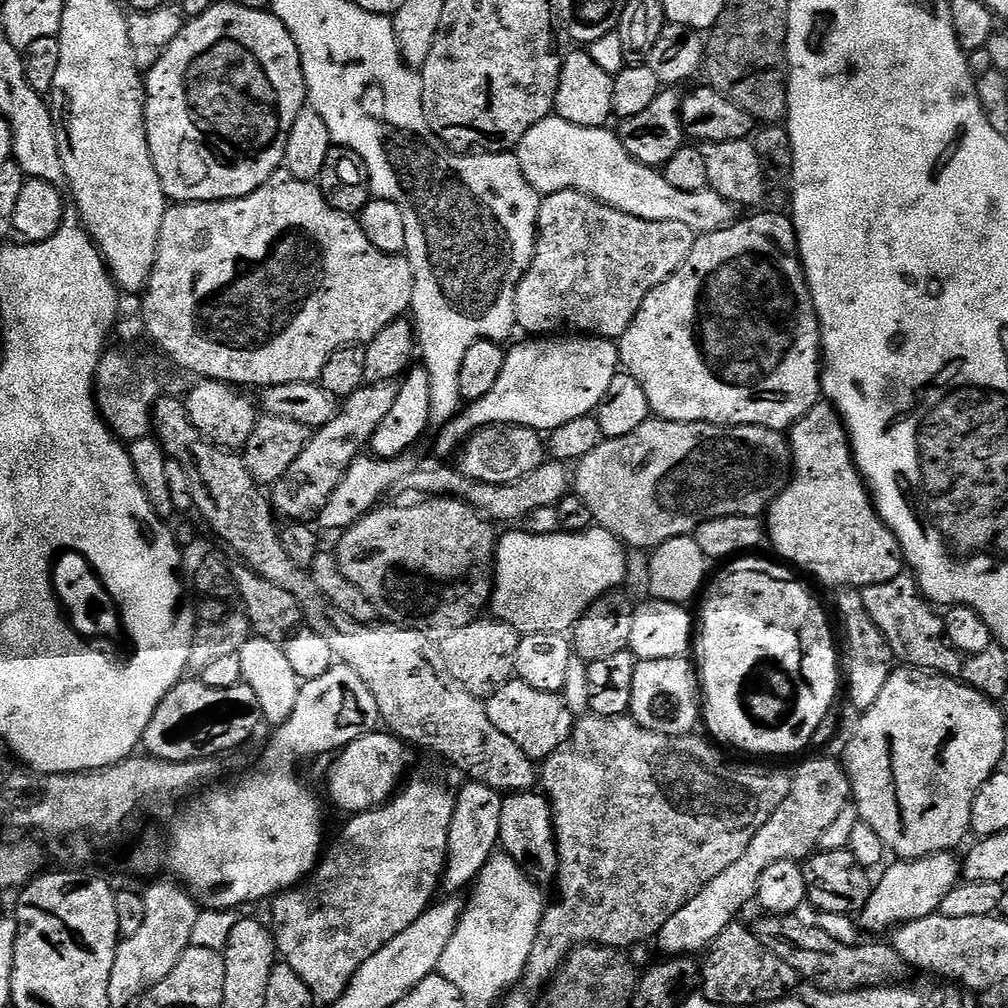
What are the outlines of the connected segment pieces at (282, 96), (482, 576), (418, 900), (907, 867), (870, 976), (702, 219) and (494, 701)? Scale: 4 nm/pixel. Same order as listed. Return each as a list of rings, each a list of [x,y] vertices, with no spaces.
[[[217,2],[201,16],[193,16],[185,23],[178,38],[170,42],[166,54],[162,54],[162,58],[158,58],[156,65],[146,73],[144,94],[144,125],[154,170],[158,170],[162,190],[169,201],[186,204],[201,204],[211,200],[237,200],[258,190],[258,186],[266,183],[275,172],[281,171],[286,154],[286,142],[290,138],[290,126],[294,126],[294,118],[298,118],[298,114],[306,106],[306,89],[300,51],[294,38],[290,38],[290,30],[282,26],[277,16],[258,10],[246,10],[246,6],[238,6],[234,2],[228,2],[228,4]]]
[[[437,496],[421,501],[421,504],[412,504],[409,508],[377,507],[341,535],[344,537],[334,548],[334,555],[340,564],[340,573],[362,590],[370,602],[374,602],[377,613],[387,623],[443,642],[450,638],[450,634],[458,634],[458,630],[477,619],[483,608],[485,611],[489,607],[494,587],[498,532],[475,508],[462,500]]]
[[[409,779],[388,803],[381,804],[379,808],[373,808],[371,812],[361,812],[353,815],[349,819],[352,821],[341,830],[340,837],[333,844],[331,841],[327,845],[320,863],[316,866],[316,871],[299,886],[275,897],[271,901],[272,920],[270,919],[270,924],[274,929],[278,952],[283,963],[289,964],[294,970],[294,974],[298,974],[298,978],[302,978],[302,982],[306,982],[306,986],[312,991],[313,1001],[320,1003],[321,1000],[324,1006],[330,1006],[338,998],[342,998],[342,994],[347,990],[348,984],[355,978],[355,974],[360,967],[371,956],[378,954],[395,936],[402,934],[402,930],[406,930],[414,922],[418,922],[418,918],[424,915],[433,901],[437,899],[436,891],[438,893],[441,891],[444,867],[448,864],[448,839],[450,838],[450,824],[456,809],[456,798],[451,791],[448,793],[440,784],[431,784],[428,780],[411,780]]]
[[[939,852],[933,856],[923,856],[920,860],[892,862],[896,864],[890,865],[885,870],[884,877],[875,881],[864,911],[859,913],[859,927],[865,933],[887,933],[901,924],[937,915],[940,903],[956,887],[962,876],[961,861],[956,861],[954,857],[952,852]]]
[[[771,914],[761,915],[761,920],[754,924],[756,937],[774,954],[778,954],[784,961],[796,971],[797,977],[804,976],[809,985],[813,988],[820,988],[826,992],[852,992],[864,988],[886,988],[889,985],[899,985],[904,979],[903,976],[909,974],[910,968],[892,947],[891,943],[865,944],[860,942],[854,945],[843,945],[835,938],[830,938],[822,930],[816,928],[815,923],[799,920],[799,915],[773,916]]]
[[[553,114],[547,116],[542,122],[538,122],[538,126],[526,130],[526,138],[522,138],[522,142],[514,149],[514,155],[516,161],[522,166],[522,174],[526,182],[530,182],[530,186],[534,186],[534,190],[541,194],[574,190],[592,196],[595,200],[601,200],[614,210],[625,212],[634,218],[642,218],[650,222],[682,222],[690,226],[690,230],[697,234],[717,232],[737,223],[737,205],[722,198],[722,194],[713,192],[709,187],[697,192],[687,192],[670,186],[670,182],[666,182],[663,171],[647,168],[637,160],[632,160],[622,146],[619,135],[615,131],[608,131],[607,127],[574,126],[574,122],[566,122],[561,116]]]
[[[513,678],[506,686],[499,688],[493,696],[488,697],[486,707],[490,714],[490,722],[494,722],[494,726],[498,726],[502,734],[506,734],[506,738],[511,738],[518,745],[518,750],[525,752],[534,762],[543,762],[555,756],[572,738],[574,715],[572,716],[564,698],[563,695],[554,692],[534,690],[534,686],[526,686],[526,682]]]

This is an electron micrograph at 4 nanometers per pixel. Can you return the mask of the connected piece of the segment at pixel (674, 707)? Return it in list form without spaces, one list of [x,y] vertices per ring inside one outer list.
[[[682,656],[639,661],[634,674],[634,694],[630,715],[646,730],[654,730],[654,734],[686,736],[695,733],[696,723],[699,725],[702,720],[702,700],[698,695],[698,672],[693,661]]]

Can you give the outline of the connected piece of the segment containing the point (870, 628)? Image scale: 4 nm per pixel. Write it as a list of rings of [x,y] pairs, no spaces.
[[[844,590],[839,593],[840,596],[836,600],[836,608],[840,611],[840,620],[844,623],[844,644],[842,640],[842,676],[846,681],[846,688],[848,684],[848,696],[852,699],[852,704],[857,710],[863,710],[865,708],[869,708],[870,706],[874,706],[874,702],[878,702],[878,694],[882,694],[882,690],[886,686],[886,682],[892,677],[892,673],[894,671],[894,657],[892,655],[892,651],[890,650],[890,642],[886,642],[886,638],[882,638],[882,630],[878,630],[878,626],[874,626],[874,618],[870,618],[870,614],[866,614],[866,602],[862,602],[862,598],[860,597],[860,592],[856,590]]]

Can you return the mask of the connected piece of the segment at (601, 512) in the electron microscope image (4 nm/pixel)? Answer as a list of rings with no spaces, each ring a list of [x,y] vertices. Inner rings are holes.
[[[649,418],[634,430],[634,434],[626,434],[622,438],[607,438],[600,441],[586,458],[582,458],[574,468],[574,494],[586,502],[593,521],[599,527],[605,528],[610,534],[620,539],[620,543],[632,548],[648,548],[654,550],[662,542],[670,542],[670,538],[679,536],[690,536],[695,533],[698,526],[702,526],[711,520],[718,518],[730,518],[731,516],[758,516],[763,517],[771,508],[778,497],[784,493],[788,481],[792,479],[792,448],[788,445],[784,432],[775,432],[769,428],[759,428],[749,424],[737,424],[735,426],[721,426],[719,424],[699,424],[698,422],[674,422],[673,420],[662,420]]]

